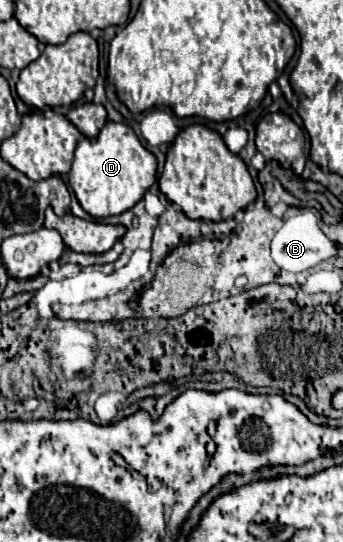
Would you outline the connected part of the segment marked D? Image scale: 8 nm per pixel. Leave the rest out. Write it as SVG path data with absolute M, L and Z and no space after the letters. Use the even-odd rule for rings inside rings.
M106 122L98 136L78 142L68 182L80 206L90 216L102 218L122 214L142 200L146 190L156 182L156 156L142 146L130 126Z

